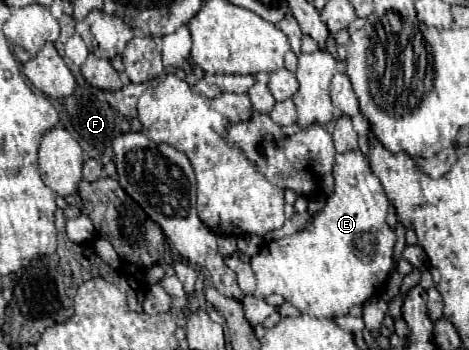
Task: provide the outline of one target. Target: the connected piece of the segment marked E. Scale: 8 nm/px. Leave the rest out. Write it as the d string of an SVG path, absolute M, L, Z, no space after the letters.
M361 150L335 156L335 188L325 208L303 230L273 240L249 264L257 278L257 298L281 294L289 304L313 318L345 316L351 306L367 302L395 268L395 232L387 226L389 198L371 172Z

